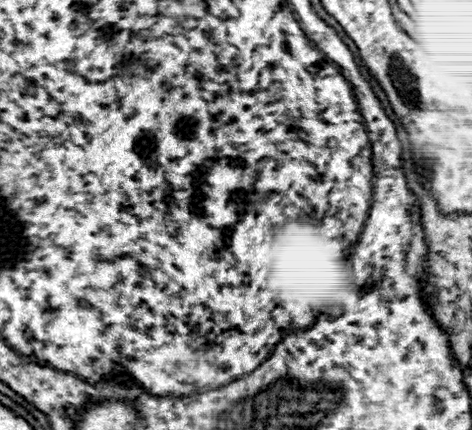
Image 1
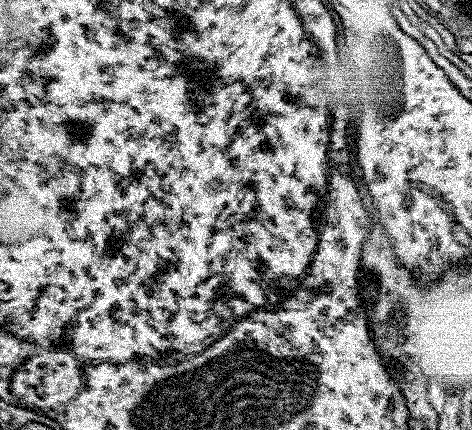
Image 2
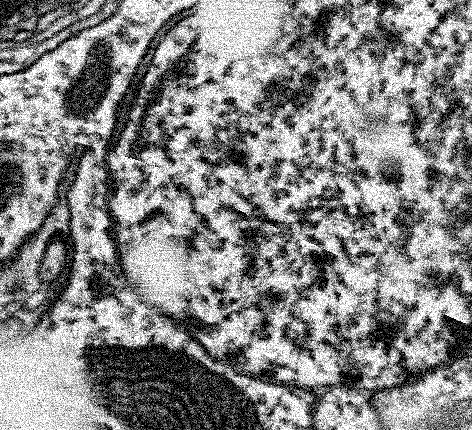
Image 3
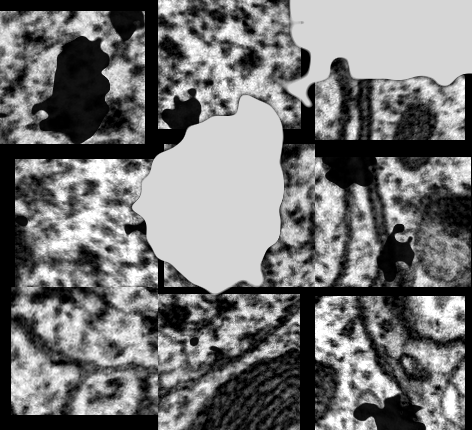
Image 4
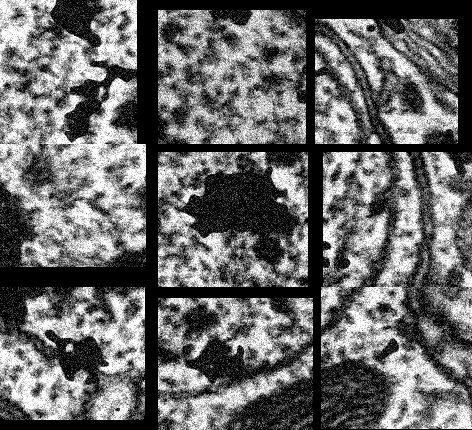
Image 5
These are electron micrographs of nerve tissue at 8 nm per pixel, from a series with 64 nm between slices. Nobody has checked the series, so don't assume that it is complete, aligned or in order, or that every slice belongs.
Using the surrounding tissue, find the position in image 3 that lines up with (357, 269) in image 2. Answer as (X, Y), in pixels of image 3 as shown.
(69, 242)

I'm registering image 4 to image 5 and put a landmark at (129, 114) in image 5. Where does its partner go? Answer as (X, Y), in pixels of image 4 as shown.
(110, 120)

